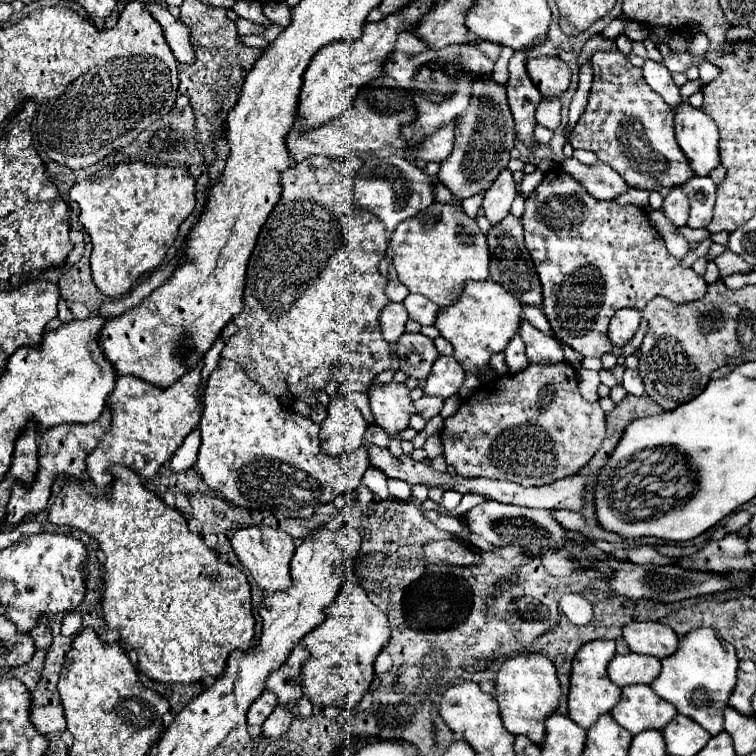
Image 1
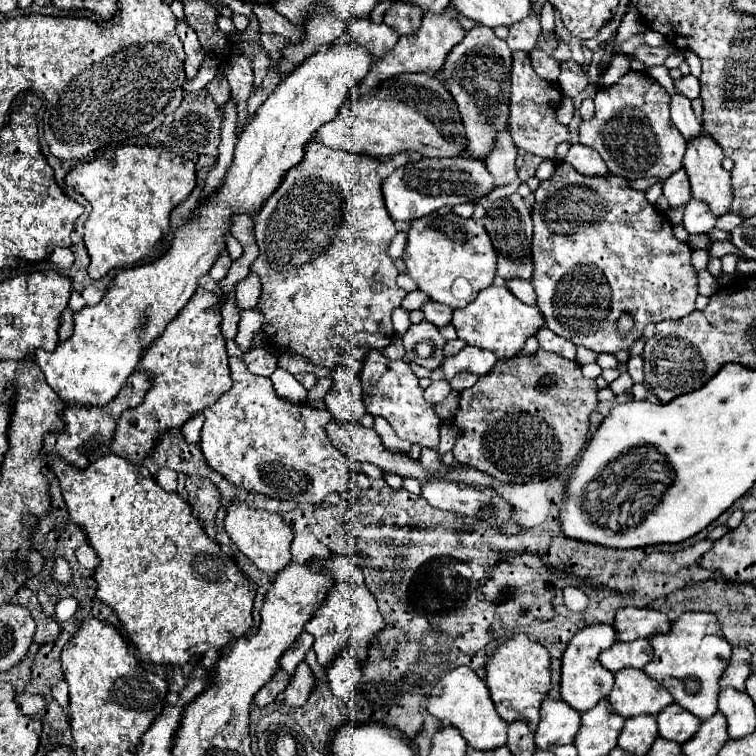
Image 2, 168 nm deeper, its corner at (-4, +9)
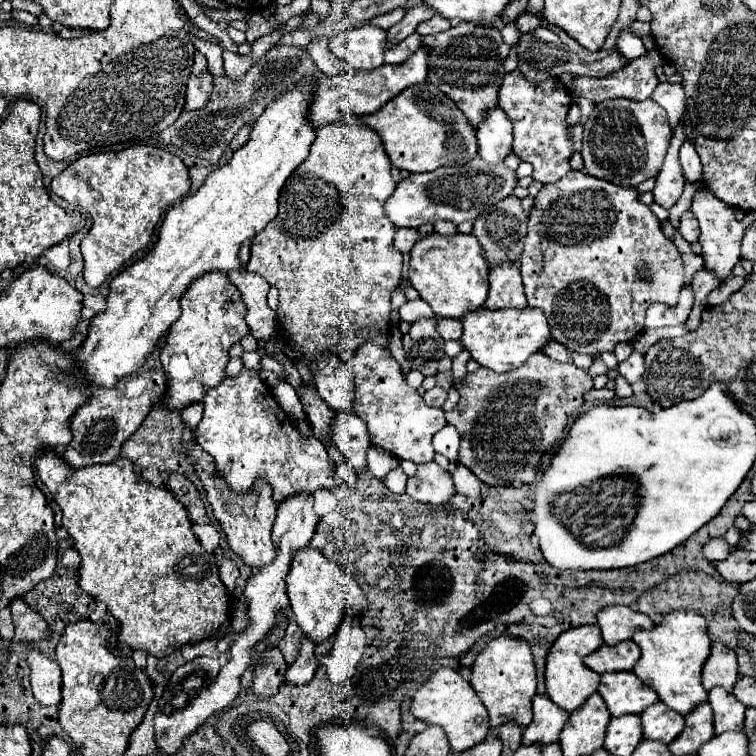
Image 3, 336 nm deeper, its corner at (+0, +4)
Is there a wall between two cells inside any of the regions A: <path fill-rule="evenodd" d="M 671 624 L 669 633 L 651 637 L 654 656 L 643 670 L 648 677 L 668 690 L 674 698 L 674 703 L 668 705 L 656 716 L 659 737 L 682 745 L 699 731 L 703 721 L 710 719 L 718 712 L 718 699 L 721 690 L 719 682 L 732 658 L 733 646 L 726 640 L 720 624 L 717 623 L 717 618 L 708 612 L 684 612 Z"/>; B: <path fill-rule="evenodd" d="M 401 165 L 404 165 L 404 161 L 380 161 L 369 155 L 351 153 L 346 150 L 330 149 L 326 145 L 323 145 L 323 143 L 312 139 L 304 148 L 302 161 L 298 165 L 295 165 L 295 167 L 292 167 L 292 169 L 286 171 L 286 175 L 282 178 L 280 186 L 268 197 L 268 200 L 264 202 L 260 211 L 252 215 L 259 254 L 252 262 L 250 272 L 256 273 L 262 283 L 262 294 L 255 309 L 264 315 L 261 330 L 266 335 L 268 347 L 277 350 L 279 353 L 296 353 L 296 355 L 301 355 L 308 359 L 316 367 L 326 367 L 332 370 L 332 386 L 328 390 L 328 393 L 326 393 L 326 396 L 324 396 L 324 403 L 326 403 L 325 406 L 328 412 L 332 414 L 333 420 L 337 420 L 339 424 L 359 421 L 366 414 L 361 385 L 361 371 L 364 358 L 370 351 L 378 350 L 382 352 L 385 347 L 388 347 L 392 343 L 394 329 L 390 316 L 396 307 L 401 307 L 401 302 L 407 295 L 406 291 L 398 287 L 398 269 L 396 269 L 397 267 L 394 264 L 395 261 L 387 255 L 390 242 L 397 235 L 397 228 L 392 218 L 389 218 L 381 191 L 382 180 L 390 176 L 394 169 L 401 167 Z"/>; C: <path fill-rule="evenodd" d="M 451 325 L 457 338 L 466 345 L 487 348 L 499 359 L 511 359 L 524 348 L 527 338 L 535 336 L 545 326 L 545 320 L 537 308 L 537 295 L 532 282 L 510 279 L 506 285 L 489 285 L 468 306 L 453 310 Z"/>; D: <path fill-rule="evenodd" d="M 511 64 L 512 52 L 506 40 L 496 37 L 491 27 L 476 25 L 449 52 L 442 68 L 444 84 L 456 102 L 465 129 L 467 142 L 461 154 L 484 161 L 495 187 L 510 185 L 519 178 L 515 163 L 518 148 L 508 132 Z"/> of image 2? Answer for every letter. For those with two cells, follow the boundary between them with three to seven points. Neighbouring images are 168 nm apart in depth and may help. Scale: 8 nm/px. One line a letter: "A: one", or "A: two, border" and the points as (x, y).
A: two, border (674, 702), (689, 710), (702, 722)
B: two, border (332, 370), (337, 366), (345, 365), (360, 376)
C: two, border (505, 286), (526, 304), (536, 307)
D: two, border (507, 132), (500, 132), (495, 137), (495, 144), (484, 161)

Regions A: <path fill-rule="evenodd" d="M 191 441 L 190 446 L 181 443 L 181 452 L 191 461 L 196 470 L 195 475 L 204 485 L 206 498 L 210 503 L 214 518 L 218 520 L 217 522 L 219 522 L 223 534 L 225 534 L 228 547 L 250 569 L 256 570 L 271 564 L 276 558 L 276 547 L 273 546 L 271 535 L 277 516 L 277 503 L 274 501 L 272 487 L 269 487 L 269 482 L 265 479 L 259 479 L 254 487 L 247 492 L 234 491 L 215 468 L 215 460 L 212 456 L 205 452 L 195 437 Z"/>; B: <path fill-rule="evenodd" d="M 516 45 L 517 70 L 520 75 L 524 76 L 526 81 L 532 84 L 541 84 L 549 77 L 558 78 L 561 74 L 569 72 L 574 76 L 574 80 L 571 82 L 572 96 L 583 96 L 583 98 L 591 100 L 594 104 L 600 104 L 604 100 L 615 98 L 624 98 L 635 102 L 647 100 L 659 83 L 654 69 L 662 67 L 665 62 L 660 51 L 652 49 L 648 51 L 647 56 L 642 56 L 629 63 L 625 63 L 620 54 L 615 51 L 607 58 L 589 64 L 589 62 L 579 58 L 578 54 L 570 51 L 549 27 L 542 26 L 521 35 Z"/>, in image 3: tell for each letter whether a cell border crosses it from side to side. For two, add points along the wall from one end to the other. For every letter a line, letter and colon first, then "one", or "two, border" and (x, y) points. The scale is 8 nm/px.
A: one
B: two, border (625, 63), (622, 67), (603, 77), (587, 75), (574, 77)

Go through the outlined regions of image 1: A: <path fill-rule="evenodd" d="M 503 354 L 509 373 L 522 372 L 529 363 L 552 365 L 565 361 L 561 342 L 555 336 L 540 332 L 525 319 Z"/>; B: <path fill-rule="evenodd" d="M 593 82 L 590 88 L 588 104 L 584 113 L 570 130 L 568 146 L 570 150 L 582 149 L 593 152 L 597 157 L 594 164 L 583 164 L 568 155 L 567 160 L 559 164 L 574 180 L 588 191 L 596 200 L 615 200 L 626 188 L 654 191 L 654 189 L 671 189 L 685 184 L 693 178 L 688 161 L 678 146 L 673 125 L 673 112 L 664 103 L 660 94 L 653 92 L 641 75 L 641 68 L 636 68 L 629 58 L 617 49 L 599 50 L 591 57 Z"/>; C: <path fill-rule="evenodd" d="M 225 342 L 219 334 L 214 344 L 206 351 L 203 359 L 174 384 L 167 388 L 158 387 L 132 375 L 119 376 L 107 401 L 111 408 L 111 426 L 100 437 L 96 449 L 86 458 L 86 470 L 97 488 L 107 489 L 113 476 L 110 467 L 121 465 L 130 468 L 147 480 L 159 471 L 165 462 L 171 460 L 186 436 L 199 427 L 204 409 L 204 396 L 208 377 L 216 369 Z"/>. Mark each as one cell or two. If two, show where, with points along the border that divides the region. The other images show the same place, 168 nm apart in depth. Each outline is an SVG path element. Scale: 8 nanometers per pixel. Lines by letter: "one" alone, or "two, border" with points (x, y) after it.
A: two, border (519, 333), (518, 335), (524, 344), (525, 356), (529, 362)
B: two, border (597, 161), (600, 160), (610, 166), (623, 180), (626, 187)
C: two, border (203, 359), (200, 374), (201, 381), (205, 384)

